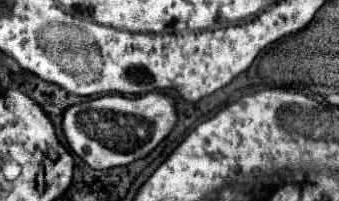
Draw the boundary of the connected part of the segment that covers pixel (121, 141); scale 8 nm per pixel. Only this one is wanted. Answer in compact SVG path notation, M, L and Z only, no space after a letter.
M161 92L127 98L119 94L105 94L83 104L73 104L63 112L61 128L69 148L93 170L107 170L115 166L129 166L145 158L175 126L175 100Z

